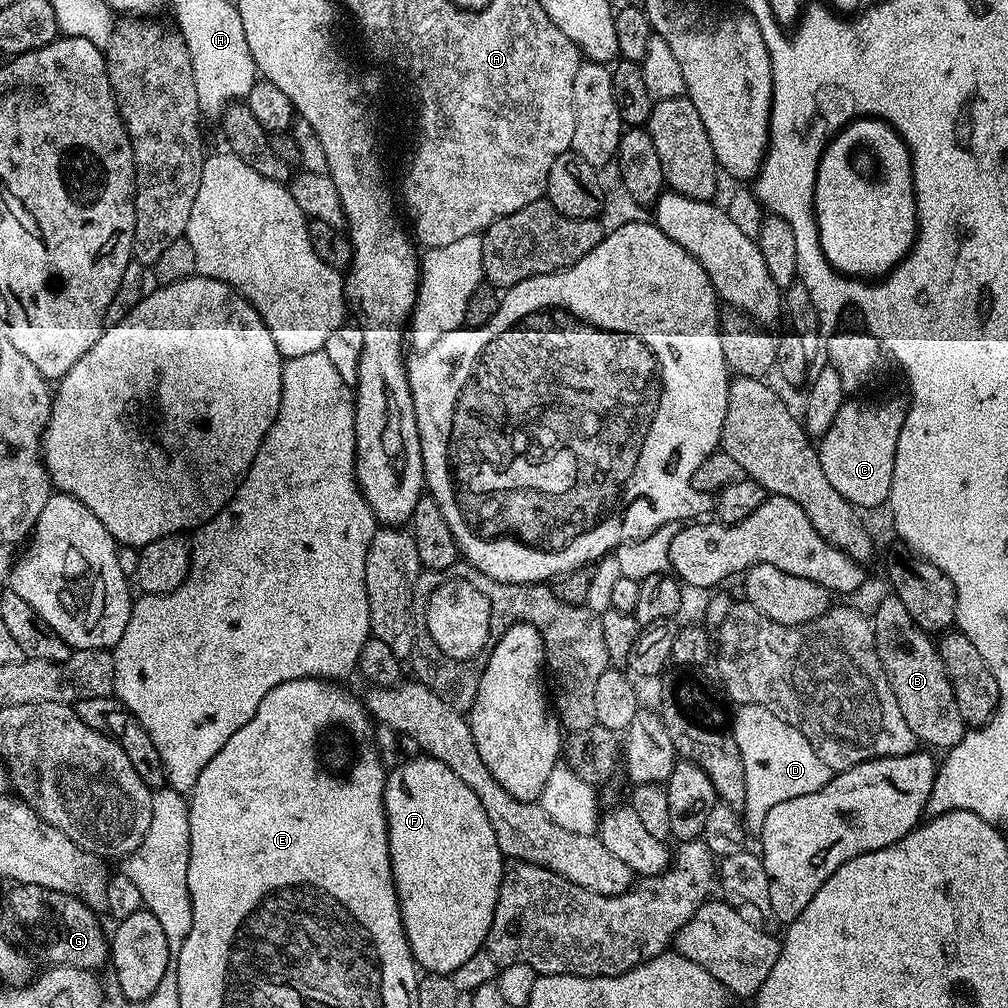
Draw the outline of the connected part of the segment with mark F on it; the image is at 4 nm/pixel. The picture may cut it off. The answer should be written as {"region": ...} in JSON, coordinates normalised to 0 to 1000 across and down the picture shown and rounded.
{"region":[[[413,748],[410,754],[384,767],[381,807],[385,813],[389,870],[409,948],[422,965],[450,965],[458,954],[470,950],[470,946],[481,939],[484,924],[490,915],[502,850],[496,846],[486,812],[482,812],[482,804],[478,804],[474,788],[470,788],[470,784],[466,784],[466,780],[462,780],[446,760],[442,760],[442,756],[424,748]]]}

